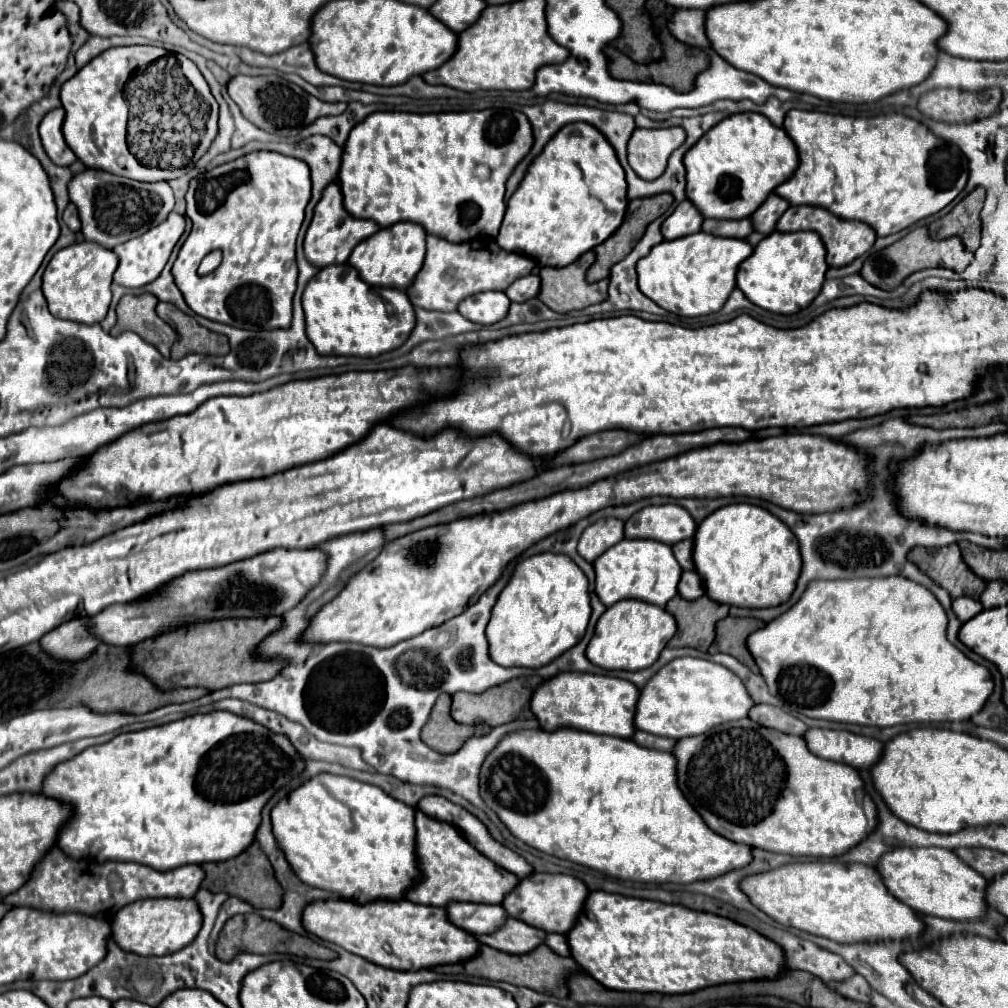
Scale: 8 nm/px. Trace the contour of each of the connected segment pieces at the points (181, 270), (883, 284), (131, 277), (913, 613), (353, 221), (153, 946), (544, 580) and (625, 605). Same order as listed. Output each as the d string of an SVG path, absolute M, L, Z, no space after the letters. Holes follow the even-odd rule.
M274 151L248 153L236 161L224 163L190 181L186 193L186 215L192 219L192 231L174 261L172 275L186 303L196 315L226 323L240 329L288 329L292 323L292 299L298 283L296 239L304 221L304 209L310 201L310 169L300 159L292 159ZM210 251L222 251L222 263L214 277L200 277L194 267L194 257L204 257Z
M916 227L906 237L892 243L890 247L886 247L886 249L882 249L878 253L872 253L864 261L864 267L862 267L860 275L872 285L876 285L880 289L886 289L886 291L892 291L908 275L912 275L912 273L916 273L920 269L946 267L946 269L954 269L956 273L962 273L970 263L972 263L972 253L966 251L966 247L962 245L962 241L958 237L948 237L948 239L942 239L942 241L934 241L934 239L930 239L926 227Z
M170 213L166 221L162 221L154 229L146 231L144 235L140 235L132 241L126 241L124 245L116 245L114 253L120 257L120 265L114 273L114 283L124 285L124 287L144 287L144 285L152 283L162 273L162 269L164 269L174 245L182 237L184 229L186 229L186 219L178 213Z
M892 575L892 577L862 577L862 579L834 579L834 581L810 581L802 597L796 605L792 605L788 611L778 615L776 619L768 621L764 627L756 629L746 639L748 651L752 653L770 693L794 709L798 709L802 715L812 719L826 719L826 721L840 721L840 723L858 723L858 725L876 725L876 727L892 727L902 723L940 723L940 721L966 721L974 713L982 709L986 699L990 697L994 683L990 677L990 671L984 665L976 665L970 661L958 647L954 647L946 639L946 613L932 591L928 591L924 585Z
M330 183L324 189L322 199L320 199L320 203L314 209L314 219L312 219L312 223L308 227L308 233L306 233L306 239L304 239L304 255L308 257L308 261L312 261L320 269L328 267L328 265L334 265L334 263L346 263L348 257L350 257L350 253L352 253L352 249L360 241L364 241L366 237L374 235L378 229L380 227L374 221L352 217L344 209L340 185L338 183Z
M142 899L118 911L112 919L112 937L116 943L136 955L168 955L190 945L202 927L202 913L194 899Z
M536 553L516 563L486 627L490 657L504 667L542 667L574 647L590 621L588 579L566 555Z
M622 599L608 607L598 619L594 637L586 647L586 657L602 669L640 671L658 659L660 651L666 647L674 633L676 621L666 609L638 599Z

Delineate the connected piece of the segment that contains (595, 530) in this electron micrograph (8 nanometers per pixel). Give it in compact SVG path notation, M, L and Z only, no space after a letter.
M614 517L598 519L580 535L580 541L578 541L580 557L584 557L586 561L594 561L606 549L610 549L612 545L624 539L622 529L624 529L624 521L620 519L614 519Z

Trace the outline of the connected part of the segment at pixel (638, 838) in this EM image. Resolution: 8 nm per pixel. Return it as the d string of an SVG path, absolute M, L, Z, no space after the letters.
M524 729L524 731L512 731L508 735L504 735L500 739L500 743L488 753L488 757L484 759L482 767L480 767L480 797L484 799L484 803L500 817L500 821L508 827L508 831L524 841L526 845L538 849L538 851L544 851L548 855L554 855L558 859L568 859L572 863L578 863L578 865L584 865L588 869L594 869L594 871L600 871L604 875L610 875L610 877L616 877L616 879L624 879L624 881L640 881L640 883L692 883L692 881L700 881L700 879L708 879L708 877L716 877L720 873L728 873L732 869L740 869L744 865L748 865L748 861L752 861L752 853L750 853L750 847L746 845L736 845L734 841L728 841L726 837L720 837L716 833L712 833L712 829L708 829L708 825L704 825L704 821L700 821L700 815L692 809L692 805L688 805L684 801L684 795L680 793L680 789L676 789L676 759L672 753L666 753L666 751L656 751L656 749L646 749L646 747L640 747L636 745L632 739L620 739L620 737L610 737L610 735L594 735L594 733L584 733L584 731L578 731L578 729L554 729L552 733L550 731L544 731L544 729Z

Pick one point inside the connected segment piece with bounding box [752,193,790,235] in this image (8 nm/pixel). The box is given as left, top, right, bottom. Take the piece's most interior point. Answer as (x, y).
(765, 218)

